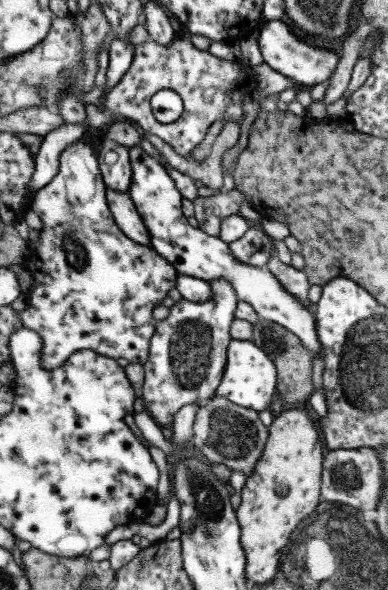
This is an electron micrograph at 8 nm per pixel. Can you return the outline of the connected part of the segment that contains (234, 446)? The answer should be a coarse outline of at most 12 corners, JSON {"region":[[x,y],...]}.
{"region":[[213,397],[193,418],[195,453],[252,474],[268,436],[256,411]]}

